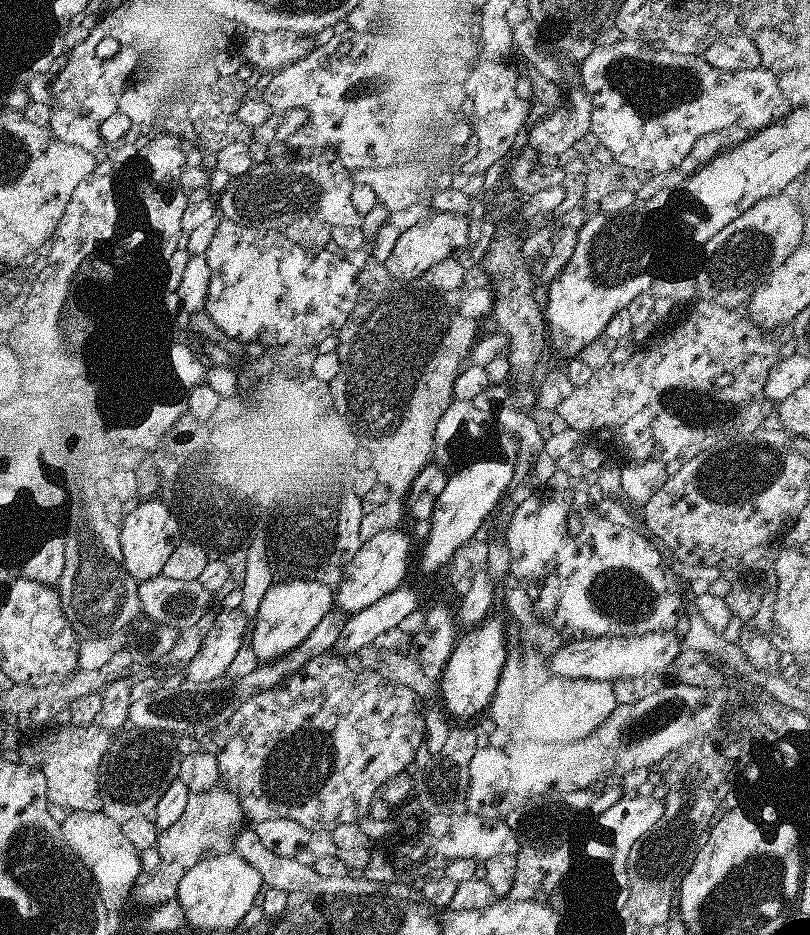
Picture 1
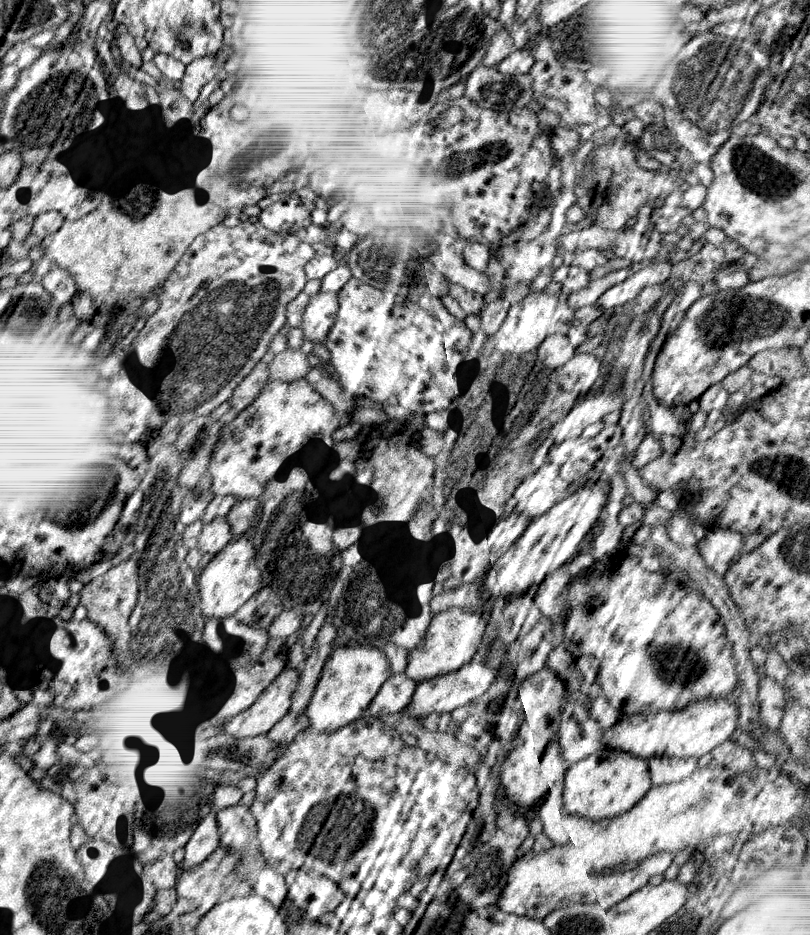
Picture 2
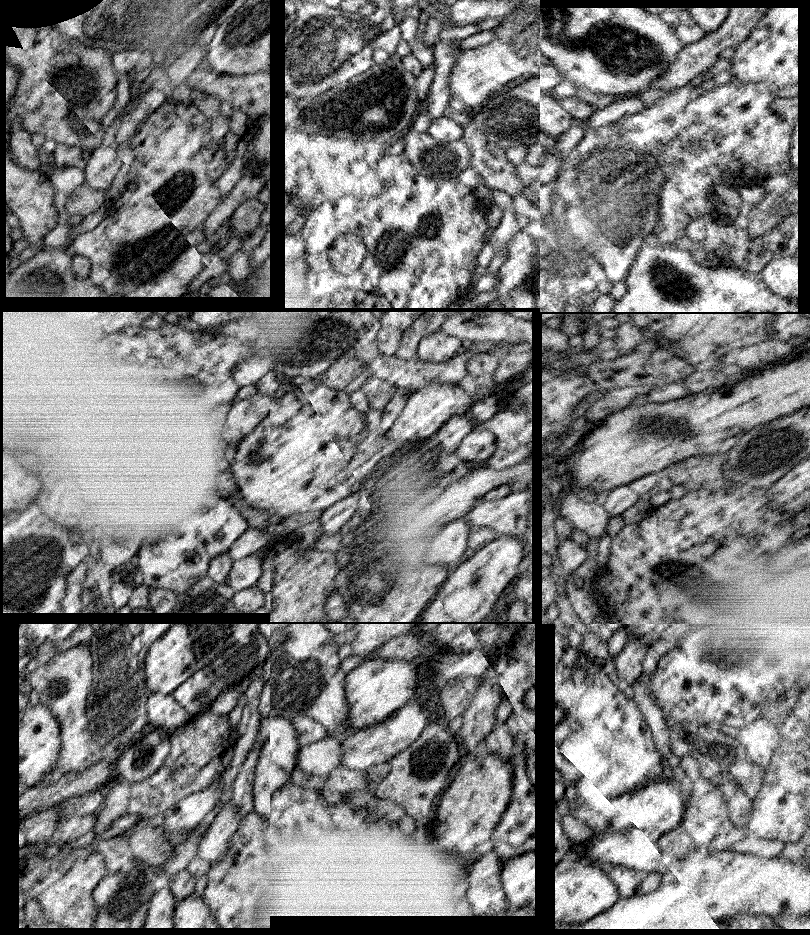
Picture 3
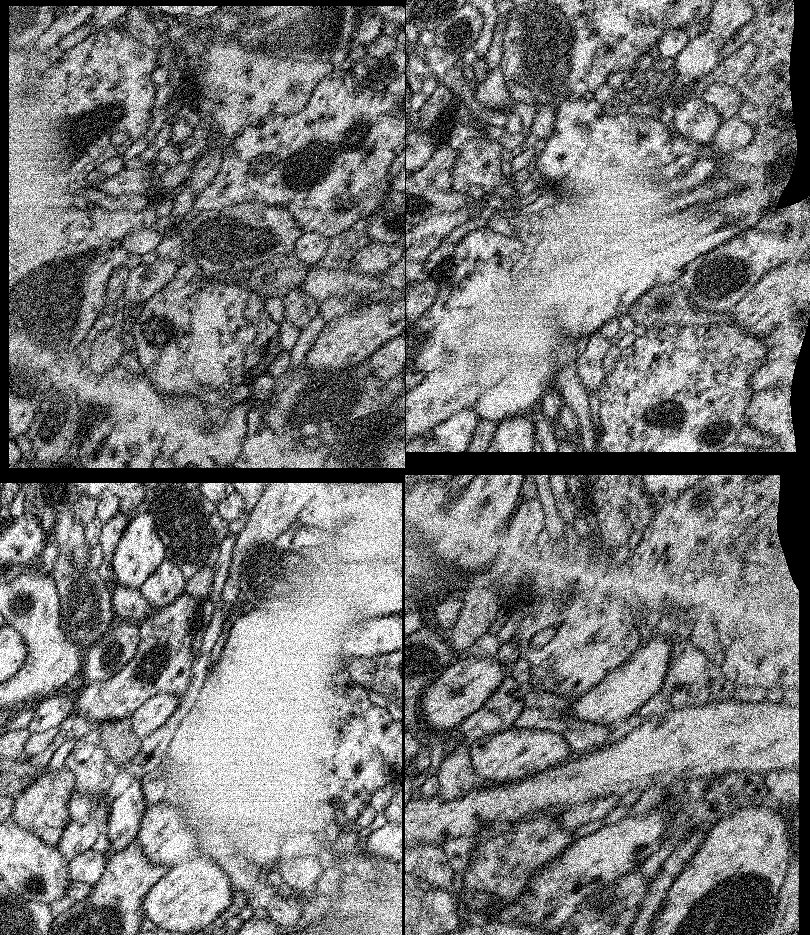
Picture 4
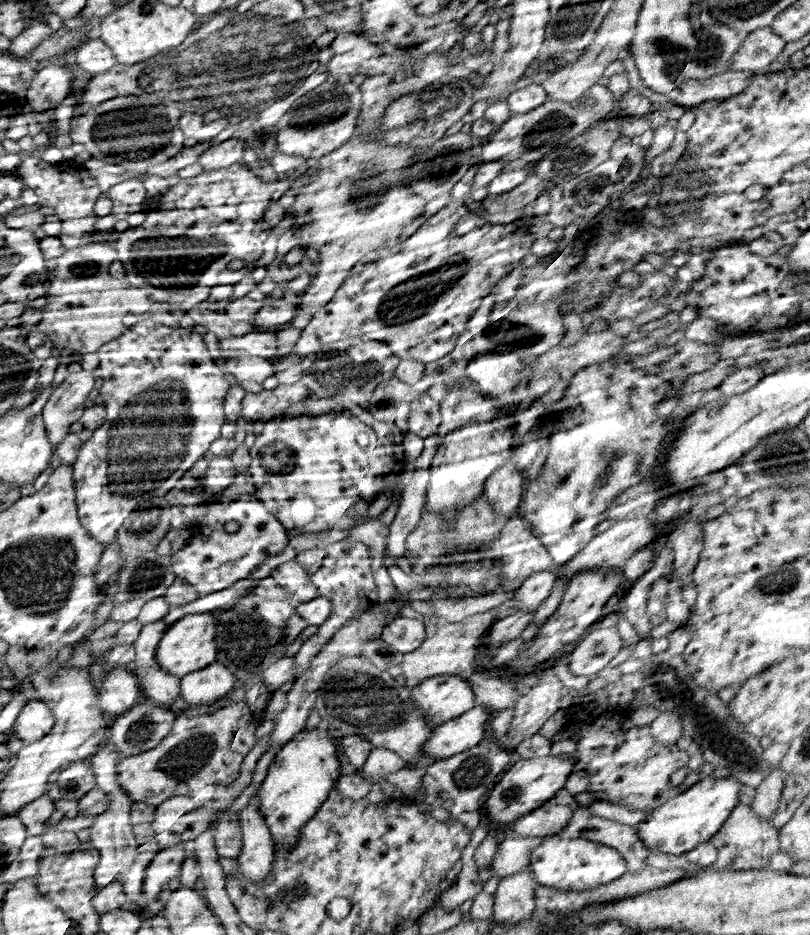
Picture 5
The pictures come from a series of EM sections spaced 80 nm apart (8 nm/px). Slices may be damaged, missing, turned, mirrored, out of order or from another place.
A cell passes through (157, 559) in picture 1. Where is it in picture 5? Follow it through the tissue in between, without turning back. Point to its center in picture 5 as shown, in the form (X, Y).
(188, 645)

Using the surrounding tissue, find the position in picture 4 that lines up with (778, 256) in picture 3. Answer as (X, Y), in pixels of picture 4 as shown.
(687, 100)

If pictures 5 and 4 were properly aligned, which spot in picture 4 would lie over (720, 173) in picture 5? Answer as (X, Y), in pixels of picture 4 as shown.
(564, 30)

